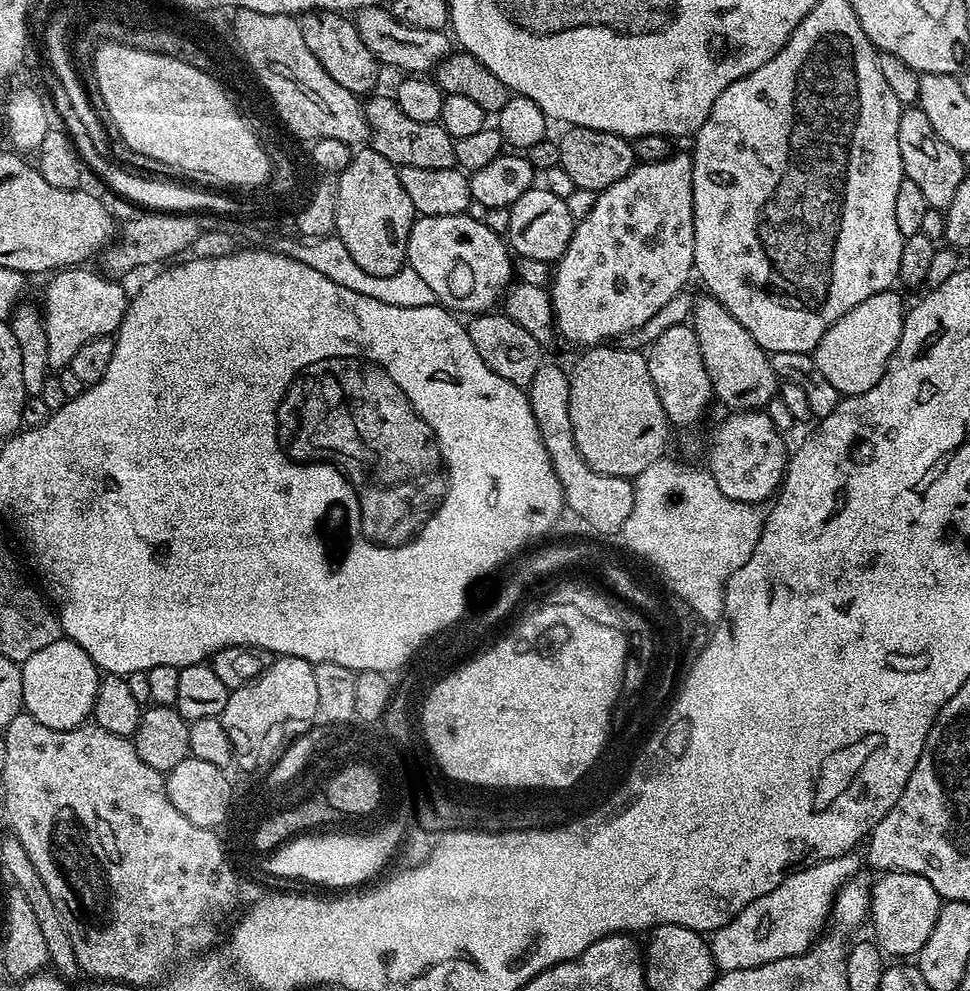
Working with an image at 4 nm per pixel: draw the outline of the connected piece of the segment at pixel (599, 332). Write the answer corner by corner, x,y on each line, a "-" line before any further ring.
673,151
664,160
649,160
637,163
636,167
626,174
614,186
605,188
599,193
590,210
590,214
579,217
578,223
573,227
570,246
566,254
562,254
560,260
555,261
554,275
550,280
550,295
552,297
552,315
554,317
554,328
560,332
572,344
584,344
583,346
600,346
605,342
615,341
624,336
627,332
633,332
635,328
641,328
674,294
685,291
688,275
691,277
694,272
694,190
692,189
692,157
687,151

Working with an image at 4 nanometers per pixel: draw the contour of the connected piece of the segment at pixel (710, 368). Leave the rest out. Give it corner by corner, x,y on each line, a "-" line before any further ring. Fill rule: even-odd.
701,294
695,297
690,317
690,327
698,338
702,350
702,362
706,362
706,374
710,374
712,394
728,410
750,412
767,409
777,395
778,379
772,369
769,353
750,338
750,330
722,306
714,297

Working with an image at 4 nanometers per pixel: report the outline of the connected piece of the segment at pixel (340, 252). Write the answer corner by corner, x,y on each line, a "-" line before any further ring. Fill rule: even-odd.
322,236
319,238
309,239
304,244
292,244
286,248
287,255
293,256
298,262
310,266
310,270
318,270
330,282
338,282
338,286
346,286
346,290
354,290
363,296
374,298
378,302
386,302
390,306
402,306
403,308
417,308
418,306
430,306
437,303
434,290
426,286
424,281
414,269
407,266
395,272
393,276
371,276
350,258
350,250
340,240
339,236

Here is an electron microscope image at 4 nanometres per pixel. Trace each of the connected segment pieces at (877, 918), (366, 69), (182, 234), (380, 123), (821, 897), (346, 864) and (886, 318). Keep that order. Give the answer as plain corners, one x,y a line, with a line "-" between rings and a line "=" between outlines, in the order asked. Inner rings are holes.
889,870
879,877
880,881
872,884
872,907
870,921
876,931
875,943
879,944
881,952
892,958
915,958
919,956
922,946
926,946
926,938
930,938
930,930
934,930
934,922
938,922
942,898
926,878
909,872
=
306,12
299,17
302,38
306,38
306,46
310,46
310,54
318,58
318,62
338,82
338,86
346,86
361,98
377,91
376,83
380,80
382,65
370,50
366,50
366,42
358,34
355,23
347,15
338,12
=
142,214
142,215
146,215
146,216
140,216
140,217
137,218
137,220
132,220
132,221
130,221
129,224
125,226
125,228
124,228
124,225
123,225
123,228
122,228
122,235
119,237
119,239
117,239
115,242
110,243
110,244
108,245
108,247
104,249
104,251
103,251
103,253
102,253
102,259
104,259
104,268
105,268
105,269
103,268
103,271
104,271
105,273
111,274
113,277
120,278
120,275
122,275
123,272
132,272
132,271
135,270
136,267
144,268
144,267
147,266
147,264
160,264
160,263
161,263
160,265
163,265
165,262
171,261
173,258
176,258
176,257
172,257
172,258
171,258
171,256
176,256
176,255
179,254
179,252
184,252
184,251
187,253
187,252
189,251
189,249
191,249
193,242
194,242
197,238
200,237
200,233
201,233
201,231
202,231
202,225
200,225
199,222
195,220
195,218
197,218
197,217
196,217
195,215
192,215
192,214
=
372,94
367,97
366,111
368,126
371,132
370,147
382,158
399,167
414,166
430,170
446,170
456,168
455,144
449,132
438,122
414,122
414,118
406,118
391,95
=
850,851
809,868
799,867
789,872
783,882
770,890
770,894
762,894
762,898
750,902
750,906
746,906
746,910
739,912
729,924
711,933
712,960
717,969
720,972
750,970
766,962
778,962
807,952
825,931
824,923
829,923
838,890
861,871
862,860
856,855
855,851
=
394,818
380,830
364,834
300,834
272,850
264,859
263,873
275,879
296,878
314,884
324,884
332,890
346,890
364,883
376,875
401,847
408,824
=
896,290
874,294
870,298
866,298
866,302
858,302
858,306
854,306
854,310
842,314
842,318
838,318
838,322
834,322
826,330
826,334
822,334
814,353
816,366
822,374
822,378
826,378
826,381
830,382
830,386
834,386
834,390
839,392
841,397
866,394
866,390
870,390
870,386
878,386
878,378
882,378
882,374
886,374
890,358
898,346
898,338
902,338
905,315
906,304
900,301

